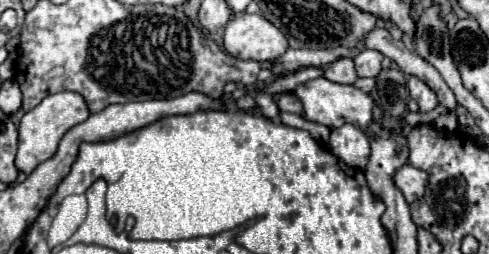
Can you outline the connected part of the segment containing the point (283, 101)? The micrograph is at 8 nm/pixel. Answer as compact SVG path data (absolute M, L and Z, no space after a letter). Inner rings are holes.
M294 92L274 94L274 102L278 104L280 110L286 110L286 112L292 112L292 114L298 114L298 116L302 116L302 112L304 112L302 102L298 100L298 96Z

